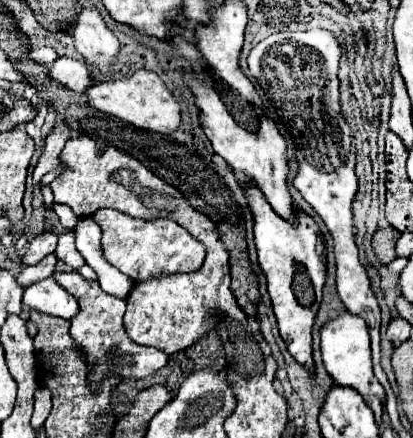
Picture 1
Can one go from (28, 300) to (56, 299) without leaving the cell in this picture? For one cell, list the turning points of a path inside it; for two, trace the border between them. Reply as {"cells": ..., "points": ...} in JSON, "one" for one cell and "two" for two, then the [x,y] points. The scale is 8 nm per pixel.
{"cells":"one","points":[[42,298]]}

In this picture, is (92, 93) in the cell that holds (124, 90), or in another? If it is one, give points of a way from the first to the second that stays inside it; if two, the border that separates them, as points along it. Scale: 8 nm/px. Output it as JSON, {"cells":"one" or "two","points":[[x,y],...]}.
{"cells":"one","points":[[108,91]]}

